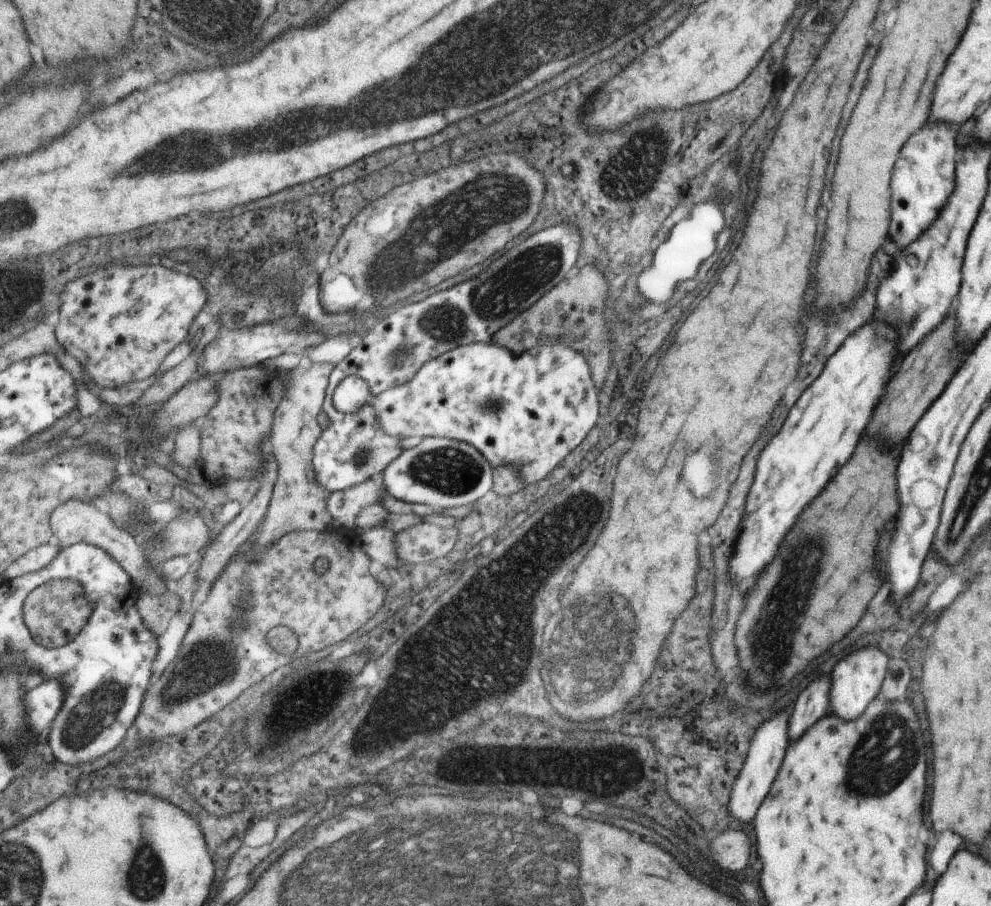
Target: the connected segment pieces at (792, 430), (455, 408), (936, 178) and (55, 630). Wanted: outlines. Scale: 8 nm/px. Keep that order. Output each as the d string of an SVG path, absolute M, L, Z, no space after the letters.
M871 320L845 340L845 348L841 348L833 360L825 362L819 378L797 398L781 430L769 440L757 460L755 482L749 488L740 533L728 562L730 577L737 584L750 584L763 572L797 514L835 474L835 466L847 462L883 394L895 360L895 330L879 320Z
M559 342L537 345L523 354L513 354L494 344L457 347L428 360L416 378L406 385L376 395L373 406L378 412L382 431L394 437L403 440L447 437L466 442L485 457L493 470L514 467L522 485L533 484L547 478L551 468L557 468L575 446L584 442L601 416L589 366L581 355Z
M933 122L925 124L909 144L905 144L905 152L901 152L901 160L897 160L897 172L893 172L893 224L889 224L889 238L897 244L897 248L905 248L911 240L915 240L925 226L933 222L937 212L943 206L943 196L947 198L953 188L953 170L955 168L955 126Z
M53 579L31 591L25 601L24 619L36 643L52 649L75 640L86 627L93 609L79 581Z

